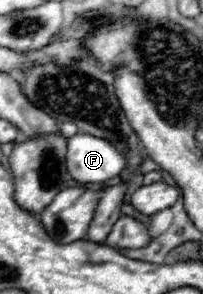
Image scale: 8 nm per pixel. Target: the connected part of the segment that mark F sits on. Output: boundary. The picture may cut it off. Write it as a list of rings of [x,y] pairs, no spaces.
[[[75,134],[69,138],[67,170],[79,184],[105,182],[121,174],[127,166],[125,156],[105,138]]]

